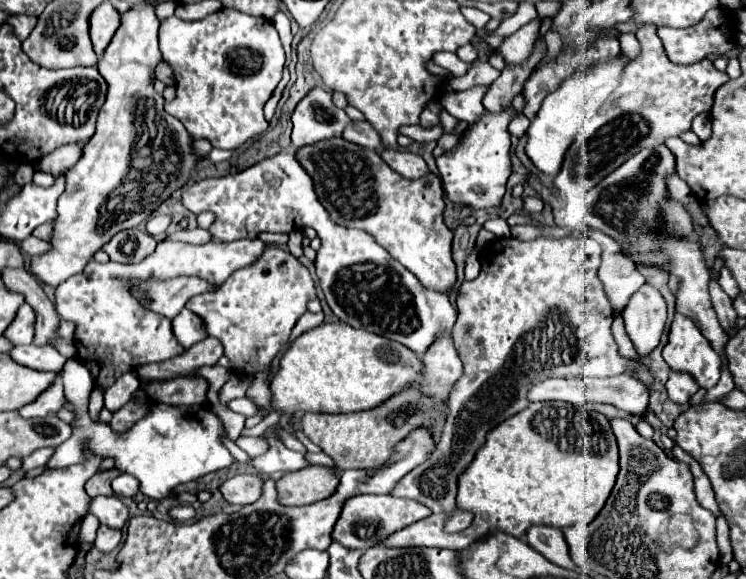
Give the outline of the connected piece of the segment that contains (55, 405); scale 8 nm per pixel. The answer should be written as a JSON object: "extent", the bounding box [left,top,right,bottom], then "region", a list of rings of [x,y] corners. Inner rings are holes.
{"extent":[19,369,65,417],"region":[[[63,369],[57,371],[55,381],[29,405],[21,407],[19,413],[21,417],[47,417],[51,413],[57,413],[59,409],[65,407],[65,389],[63,389]]]}

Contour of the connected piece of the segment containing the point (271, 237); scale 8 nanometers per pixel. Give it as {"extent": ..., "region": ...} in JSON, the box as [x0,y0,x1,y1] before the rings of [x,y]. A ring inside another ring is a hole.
{"extent":[258,232,289,245],"region":[[[263,232],[258,236],[265,244],[282,245],[287,244],[289,235],[279,233]]]}

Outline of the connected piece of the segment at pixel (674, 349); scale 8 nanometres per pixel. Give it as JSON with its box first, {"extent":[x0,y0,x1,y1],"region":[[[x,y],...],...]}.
{"extent":[663,313,721,389],"region":[[[675,313],[675,319],[671,323],[671,331],[669,331],[669,343],[665,345],[663,349],[663,359],[665,363],[671,367],[671,371],[677,371],[677,373],[687,373],[691,375],[699,387],[703,389],[711,389],[717,385],[719,377],[721,377],[721,371],[719,371],[719,357],[715,355],[713,347],[709,345],[709,341],[701,335],[701,331],[695,327],[695,323],[685,317],[685,315],[679,315]]]}

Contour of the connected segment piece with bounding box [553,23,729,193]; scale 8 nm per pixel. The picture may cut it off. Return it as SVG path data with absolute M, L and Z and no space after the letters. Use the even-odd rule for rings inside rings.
M653 23L641 25L637 39L641 43L641 53L627 65L621 85L603 105L603 111L611 117L611 121L603 121L603 131L577 133L571 149L567 149L561 171L553 181L561 193L585 193L641 149L657 147L665 143L665 139L689 131L695 115L709 111L715 91L729 81L727 73L717 71L709 59L691 65L673 65L665 55Z

